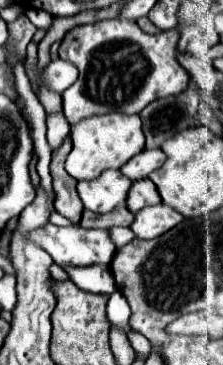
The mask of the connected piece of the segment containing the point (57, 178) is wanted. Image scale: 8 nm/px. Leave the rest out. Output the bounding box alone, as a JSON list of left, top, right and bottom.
[50,136,82,224]

